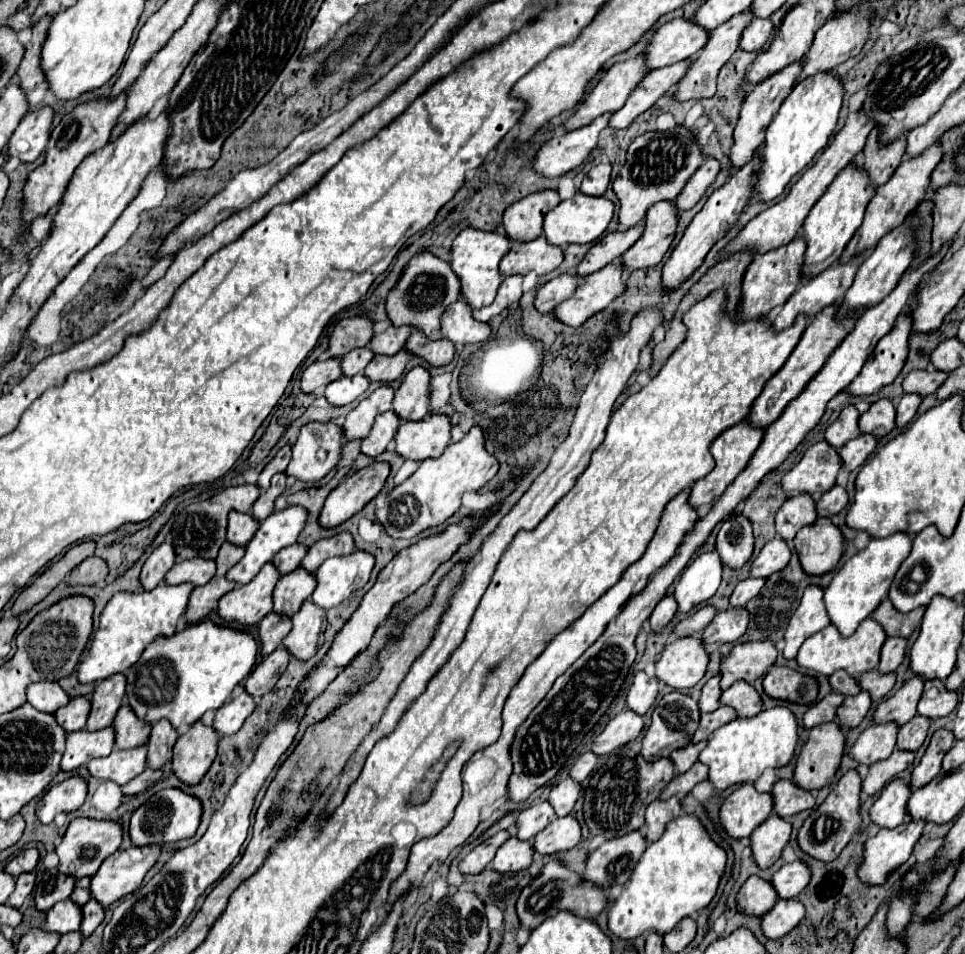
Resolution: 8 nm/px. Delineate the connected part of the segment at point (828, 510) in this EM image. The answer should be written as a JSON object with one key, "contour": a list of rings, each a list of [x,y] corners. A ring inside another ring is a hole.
{"contour":[[[835,485],[831,487],[827,493],[823,493],[817,501],[817,513],[821,517],[831,517],[831,515],[837,515],[839,511],[843,511],[849,503],[849,495],[845,491],[845,487],[841,485]]]}

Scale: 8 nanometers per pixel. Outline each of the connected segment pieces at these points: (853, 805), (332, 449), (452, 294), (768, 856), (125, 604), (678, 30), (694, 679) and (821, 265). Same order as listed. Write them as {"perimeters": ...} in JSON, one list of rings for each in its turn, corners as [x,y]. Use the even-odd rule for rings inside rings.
{"perimeters":[[[[855,769],[847,771],[839,779],[839,783],[833,787],[833,791],[827,795],[827,799],[805,819],[797,837],[805,853],[821,861],[833,861],[841,853],[841,849],[849,843],[849,839],[859,831],[861,827],[861,783],[863,779]]],[[[311,421],[301,427],[285,473],[301,481],[319,481],[341,461],[345,443],[343,429],[335,421]]],[[[423,251],[409,261],[399,283],[391,289],[387,297],[387,315],[393,325],[413,325],[415,329],[421,329],[431,341],[435,341],[441,337],[439,317],[451,303],[459,299],[459,295],[459,277],[455,277],[451,263],[439,259],[431,251]]],[[[771,813],[767,817],[767,821],[761,823],[753,831],[753,835],[751,835],[753,855],[755,855],[755,861],[761,869],[771,867],[781,857],[781,851],[791,837],[791,829],[793,827],[791,827],[789,821]]],[[[165,581],[157,585],[151,591],[119,591],[115,593],[107,607],[101,613],[101,625],[93,637],[93,645],[89,649],[89,655],[85,661],[79,663],[79,681],[81,683],[95,683],[99,679],[107,679],[113,673],[125,673],[129,667],[133,667],[141,653],[147,649],[147,645],[159,637],[159,635],[173,635],[179,617],[187,611],[189,595],[193,591],[193,585],[167,585]]],[[[685,17],[661,25],[645,49],[649,69],[659,69],[693,57],[703,49],[703,45],[707,45],[707,37],[709,31],[699,29],[695,21]]],[[[679,637],[665,647],[655,675],[673,689],[687,689],[701,681],[709,665],[709,651],[699,637]]],[[[847,165],[843,169],[843,173],[839,173],[833,179],[833,183],[827,187],[825,195],[809,211],[809,215],[803,223],[803,229],[801,229],[803,239],[807,243],[805,261],[801,267],[801,281],[807,281],[805,271],[811,271],[811,277],[817,277],[819,273],[823,273],[823,269],[827,269],[839,261],[849,239],[855,235],[855,231],[861,225],[863,215],[865,215],[865,207],[871,201],[873,193],[875,193],[875,189],[873,189],[869,177],[865,175],[863,169],[857,169],[855,165]]]]}

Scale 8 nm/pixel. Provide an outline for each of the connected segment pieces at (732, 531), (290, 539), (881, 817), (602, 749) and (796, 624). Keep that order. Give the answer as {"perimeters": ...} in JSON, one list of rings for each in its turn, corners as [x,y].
{"perimeters":[[[[733,515],[723,521],[717,533],[717,553],[721,563],[731,569],[741,569],[753,555],[751,521],[743,515]]],[[[291,505],[283,511],[273,511],[265,521],[261,521],[261,527],[257,529],[257,533],[253,535],[253,539],[249,541],[247,545],[247,551],[245,551],[245,557],[227,573],[229,579],[237,581],[237,583],[249,583],[259,571],[261,567],[271,561],[271,557],[275,557],[275,553],[287,545],[293,545],[299,537],[299,533],[303,531],[305,523],[307,523],[307,509],[301,507],[301,505]]],[[[893,779],[871,807],[871,819],[879,827],[897,827],[907,817],[907,797],[913,789],[905,779]]],[[[623,709],[619,715],[615,715],[605,729],[597,735],[595,743],[593,743],[593,751],[597,755],[605,755],[611,753],[619,747],[623,747],[625,743],[633,741],[639,737],[639,733],[643,731],[643,717],[637,713],[631,713],[631,709]]],[[[809,585],[801,597],[797,611],[789,619],[785,631],[785,649],[783,649],[785,659],[795,659],[803,641],[819,633],[829,623],[831,619],[823,605],[823,589],[817,585]]]]}

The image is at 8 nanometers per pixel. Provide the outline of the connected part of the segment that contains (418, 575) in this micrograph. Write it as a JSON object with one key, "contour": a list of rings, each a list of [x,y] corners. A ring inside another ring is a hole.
{"contour":[[[463,521],[463,523],[457,523],[457,525],[449,525],[441,535],[433,535],[433,537],[425,537],[421,539],[419,543],[407,547],[407,549],[401,549],[393,559],[391,563],[379,573],[375,585],[365,593],[361,605],[357,607],[357,611],[347,619],[347,623],[343,625],[343,629],[335,635],[333,643],[331,643],[331,649],[327,651],[327,655],[323,657],[323,663],[317,663],[319,669],[315,669],[315,673],[311,673],[311,685],[307,685],[307,701],[315,701],[325,689],[327,685],[361,653],[367,649],[375,629],[379,627],[379,623],[391,613],[393,605],[399,603],[401,599],[405,599],[407,595],[411,595],[413,591],[417,591],[421,585],[425,585],[431,575],[435,573],[435,569],[445,563],[461,543],[467,541],[469,533],[473,531],[473,525],[471,521]]]}

